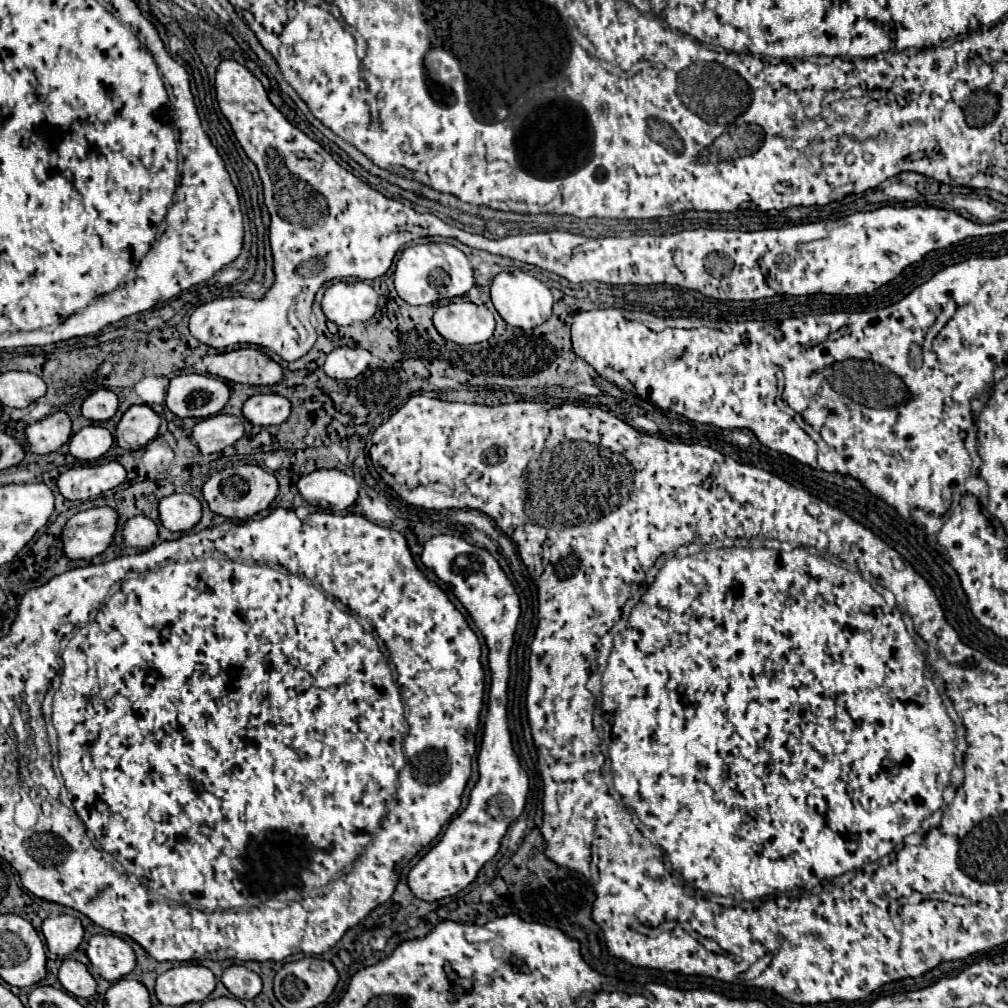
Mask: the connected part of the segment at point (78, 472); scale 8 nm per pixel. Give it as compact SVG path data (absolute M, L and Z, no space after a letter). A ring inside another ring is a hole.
M109 461L105 465L67 469L65 473L59 475L57 489L65 499L85 501L121 485L125 479L127 479L127 471L117 461Z

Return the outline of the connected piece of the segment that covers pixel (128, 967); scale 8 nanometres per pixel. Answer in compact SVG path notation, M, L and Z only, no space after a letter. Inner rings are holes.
M93 935L87 943L87 957L107 981L119 981L135 969L135 951L117 935Z

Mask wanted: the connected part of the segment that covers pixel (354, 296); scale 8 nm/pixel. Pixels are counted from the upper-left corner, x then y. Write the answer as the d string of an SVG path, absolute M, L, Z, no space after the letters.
M337 281L323 295L323 313L337 325L367 321L377 311L377 293L365 281Z

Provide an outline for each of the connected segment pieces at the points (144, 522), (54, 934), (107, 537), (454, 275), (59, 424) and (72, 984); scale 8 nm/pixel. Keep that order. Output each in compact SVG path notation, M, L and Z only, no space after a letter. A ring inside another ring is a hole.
M133 517L123 527L123 539L131 547L151 547L159 539L157 525L149 517Z
M75 915L47 917L41 931L45 935L49 951L55 955L69 955L83 941L83 925Z
M107 505L73 515L61 535L65 555L71 559L91 559L101 555L113 543L117 523L117 511Z
M423 243L407 247L395 265L395 289L409 305L427 305L465 295L473 287L473 269L463 251L449 243Z
M59 411L53 413L37 423L31 423L25 429L25 439L35 455L47 455L51 451L57 451L63 443L67 443L71 437L71 419L67 413Z
M75 959L63 961L59 969L59 981L75 997L91 997L97 989L97 981L89 973L89 969Z

